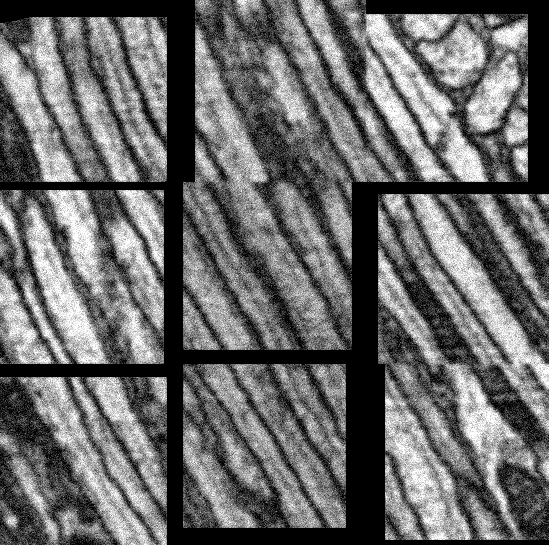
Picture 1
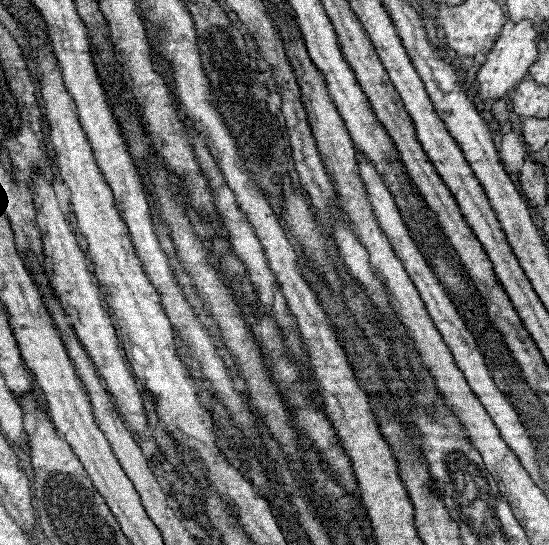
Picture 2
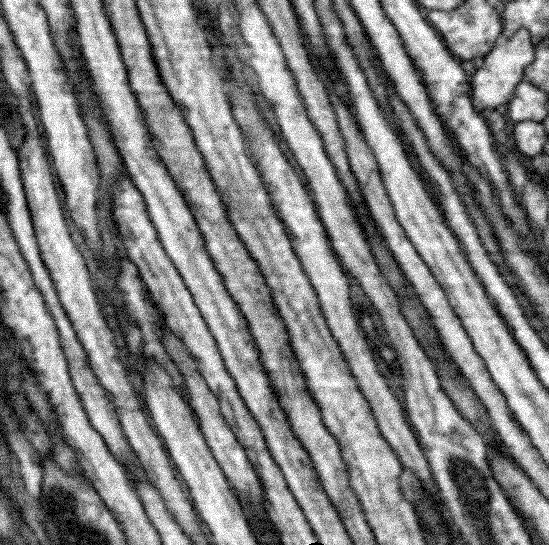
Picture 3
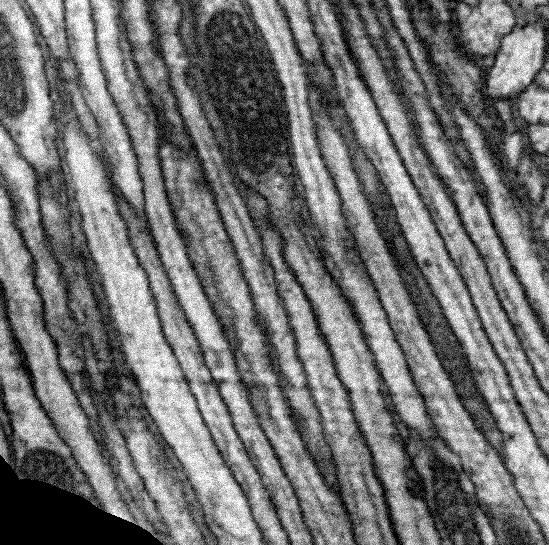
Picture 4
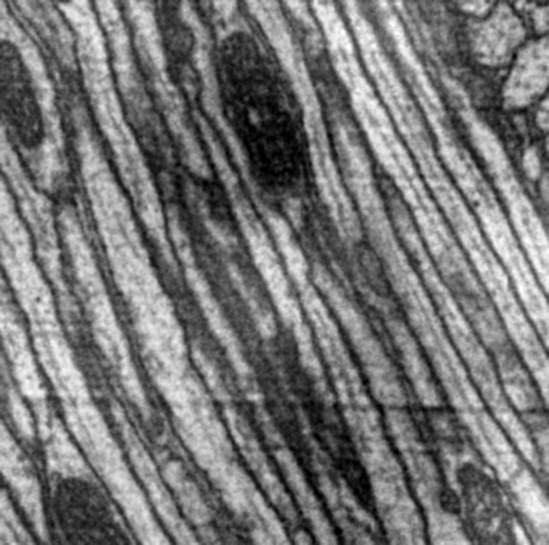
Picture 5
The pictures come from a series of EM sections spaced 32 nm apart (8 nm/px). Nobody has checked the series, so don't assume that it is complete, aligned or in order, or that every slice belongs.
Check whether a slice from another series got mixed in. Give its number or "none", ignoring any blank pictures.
none

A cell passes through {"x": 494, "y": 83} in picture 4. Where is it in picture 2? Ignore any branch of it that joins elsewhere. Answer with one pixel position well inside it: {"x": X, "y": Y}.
{"x": 508, "y": 63}

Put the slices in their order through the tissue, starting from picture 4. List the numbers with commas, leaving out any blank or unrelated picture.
4, 5, 2, 1, 3

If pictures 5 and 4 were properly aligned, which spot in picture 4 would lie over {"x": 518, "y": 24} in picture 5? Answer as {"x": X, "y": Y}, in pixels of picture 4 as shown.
{"x": 505, "y": 14}

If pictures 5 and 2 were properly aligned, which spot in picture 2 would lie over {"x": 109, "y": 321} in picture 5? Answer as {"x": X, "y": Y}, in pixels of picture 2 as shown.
{"x": 93, "y": 312}

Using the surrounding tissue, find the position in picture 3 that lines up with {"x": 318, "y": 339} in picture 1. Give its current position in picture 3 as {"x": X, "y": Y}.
{"x": 305, "y": 326}

